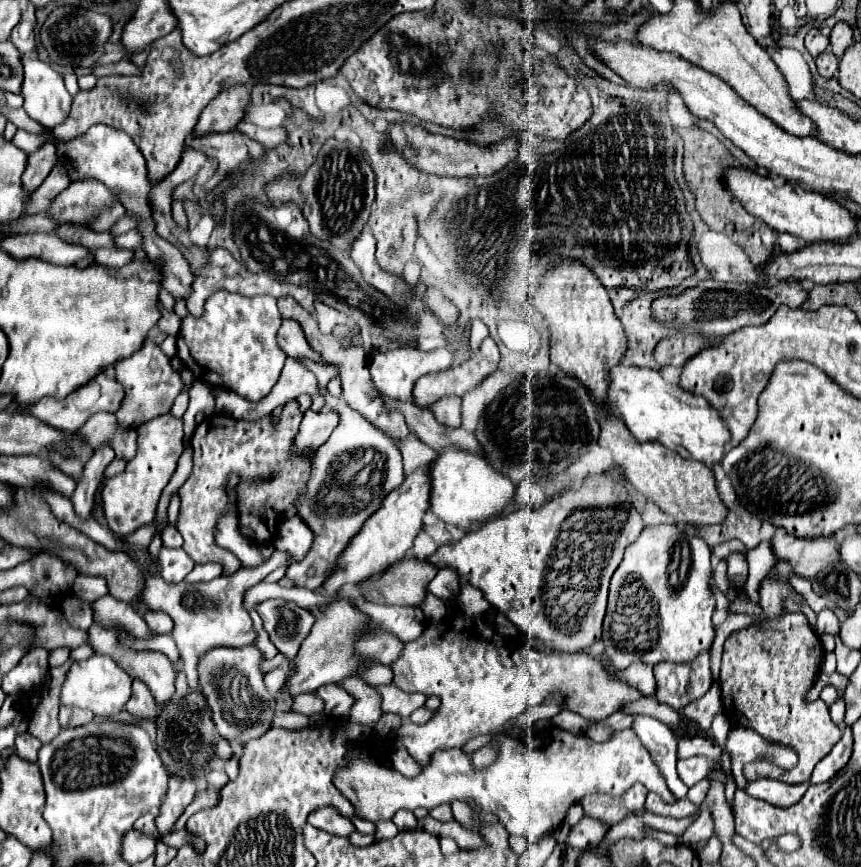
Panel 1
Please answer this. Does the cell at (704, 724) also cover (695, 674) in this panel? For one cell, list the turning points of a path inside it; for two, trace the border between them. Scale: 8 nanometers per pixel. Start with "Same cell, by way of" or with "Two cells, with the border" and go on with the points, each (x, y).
Two cells, with the border (681, 713), (687, 704), (702, 698), (715, 682)

